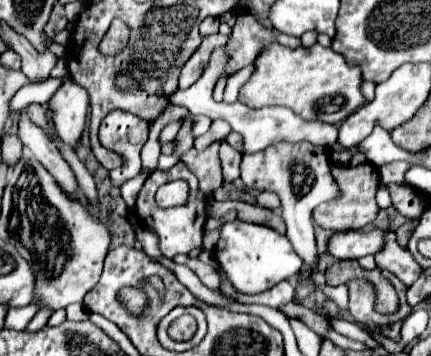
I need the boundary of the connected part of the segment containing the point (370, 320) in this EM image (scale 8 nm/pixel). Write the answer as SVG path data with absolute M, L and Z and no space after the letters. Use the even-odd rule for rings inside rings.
M382 272L390 284L396 288L396 294L400 298L400 310L392 316L380 316L374 312L374 294L370 290L370 284L364 282L364 280L354 280L348 284L350 288L350 314L354 318L354 322L360 322L362 326L366 328L372 328L372 326L390 326L394 322L402 322L410 312L410 304L406 302L406 286L402 280L398 280L392 272Z

